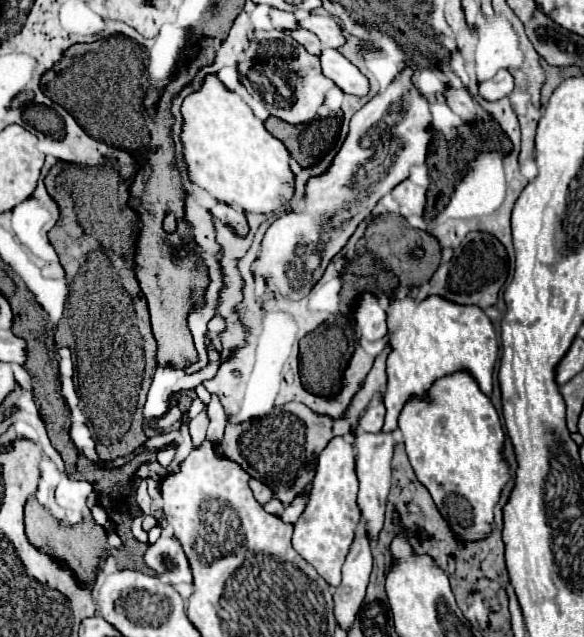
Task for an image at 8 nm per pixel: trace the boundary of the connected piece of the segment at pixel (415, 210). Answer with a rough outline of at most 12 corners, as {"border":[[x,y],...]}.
{"border":[[411,180],[391,190],[405,218],[423,214],[425,188]]}

